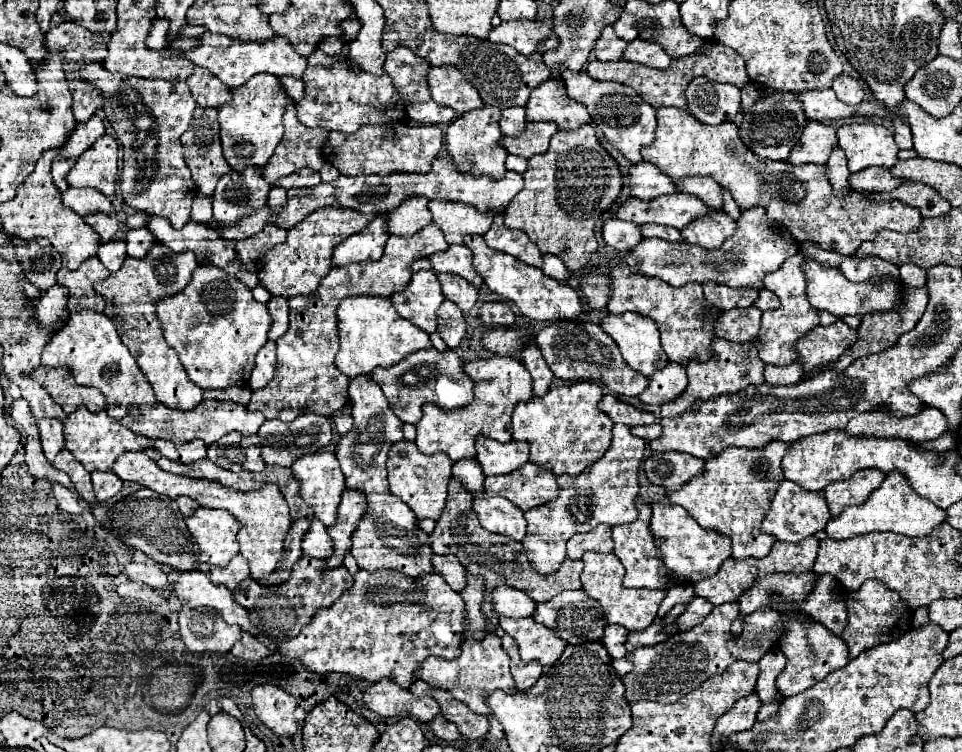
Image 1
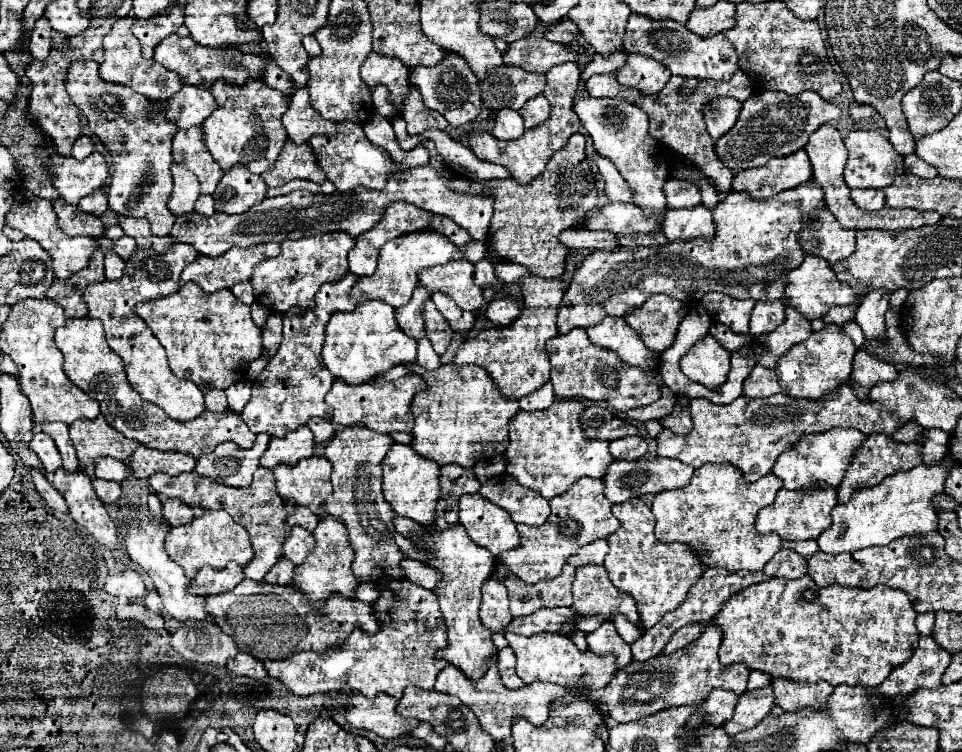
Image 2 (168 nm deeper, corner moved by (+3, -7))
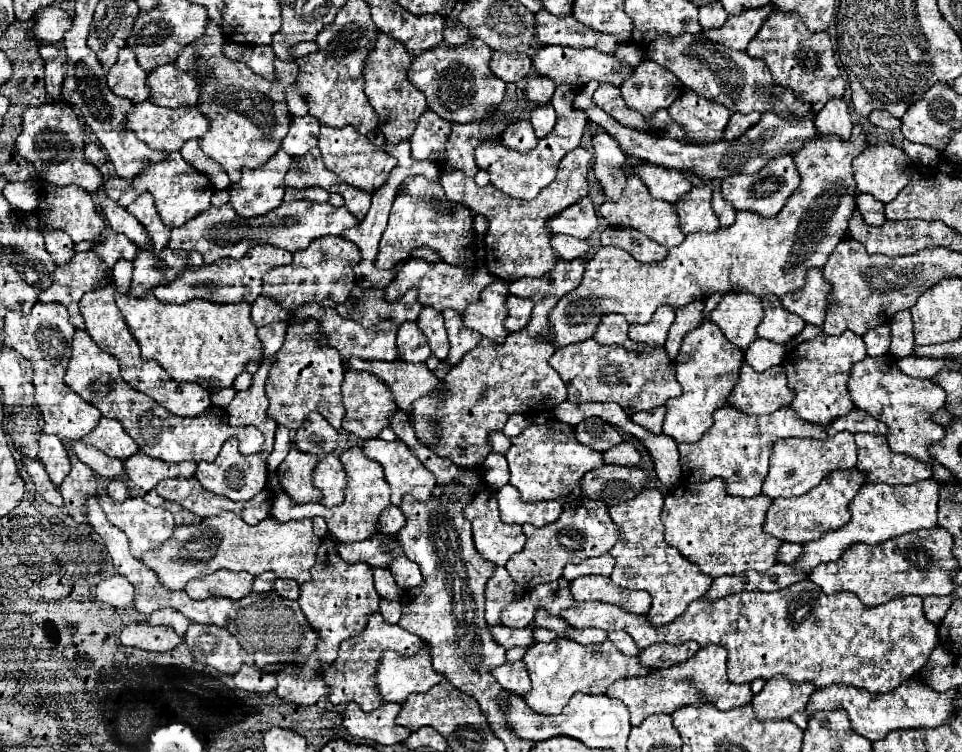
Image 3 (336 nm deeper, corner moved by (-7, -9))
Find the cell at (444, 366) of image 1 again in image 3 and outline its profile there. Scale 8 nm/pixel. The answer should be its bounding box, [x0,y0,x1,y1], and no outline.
[343,371,397,439]

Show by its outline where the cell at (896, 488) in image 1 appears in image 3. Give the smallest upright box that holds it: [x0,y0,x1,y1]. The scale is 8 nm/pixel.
[793,479,939,573]

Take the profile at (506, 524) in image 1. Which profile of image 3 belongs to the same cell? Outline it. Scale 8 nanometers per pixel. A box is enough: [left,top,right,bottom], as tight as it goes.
[465,489,525,567]

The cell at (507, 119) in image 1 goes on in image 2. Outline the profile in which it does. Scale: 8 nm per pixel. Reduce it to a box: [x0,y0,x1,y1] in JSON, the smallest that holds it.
[491,109,525,141]

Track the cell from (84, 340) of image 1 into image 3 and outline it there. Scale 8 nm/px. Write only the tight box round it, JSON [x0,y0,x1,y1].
[65,331,263,461]

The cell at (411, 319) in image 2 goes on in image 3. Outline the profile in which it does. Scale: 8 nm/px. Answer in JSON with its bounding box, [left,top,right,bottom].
[397,323,431,363]

